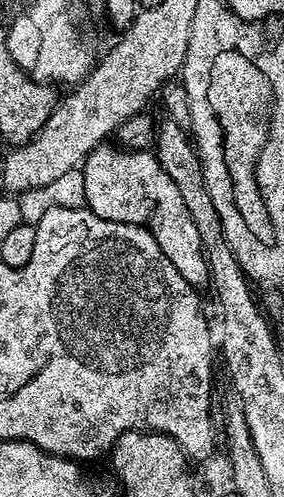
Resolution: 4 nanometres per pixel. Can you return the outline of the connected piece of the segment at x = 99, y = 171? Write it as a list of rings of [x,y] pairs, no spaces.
[[[104,141],[87,154],[81,164],[83,171],[83,195],[87,198],[86,210],[105,221],[117,221],[144,227],[161,245],[161,253],[173,261],[173,269],[199,289],[208,282],[207,259],[203,255],[201,237],[197,237],[197,225],[185,209],[181,192],[151,151],[128,151]]]

